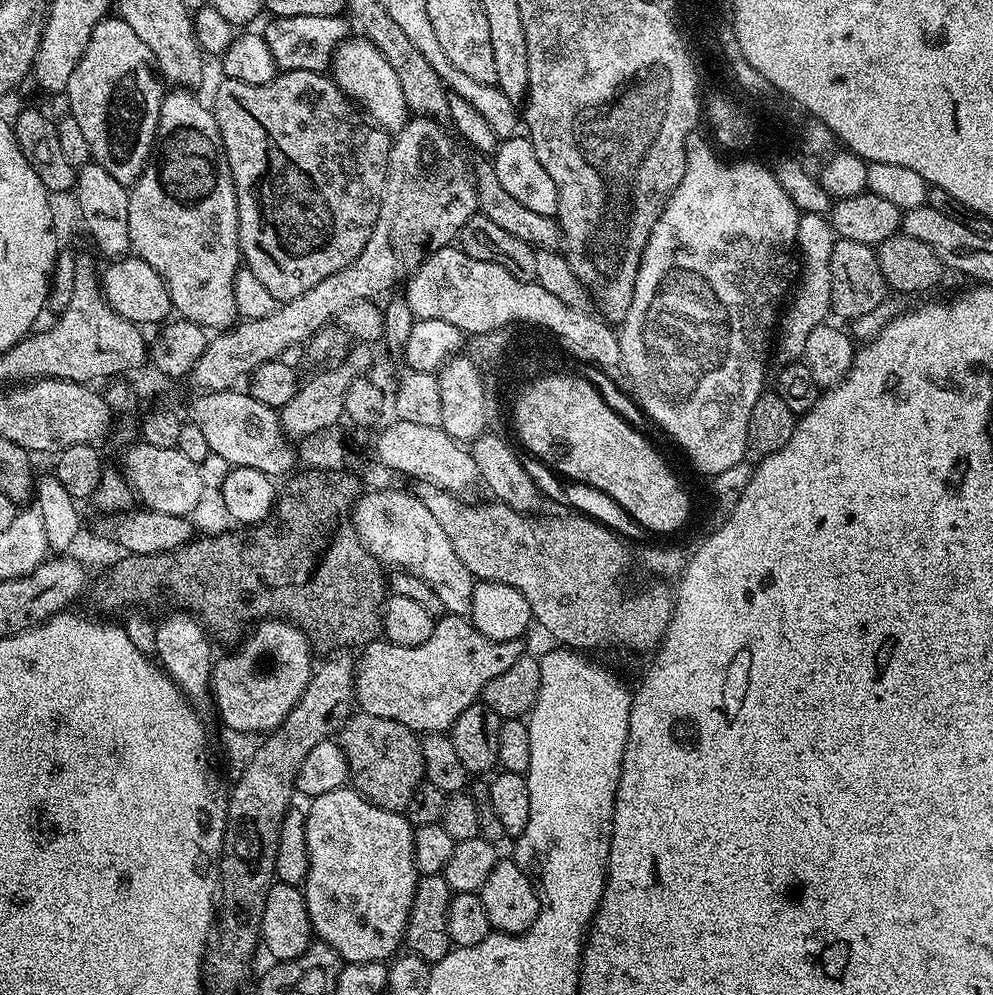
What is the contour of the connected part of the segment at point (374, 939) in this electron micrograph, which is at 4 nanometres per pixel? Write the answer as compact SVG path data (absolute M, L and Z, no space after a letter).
M352 786L311 797L309 804L312 805L306 808L304 817L308 873L302 891L313 933L330 945L341 961L349 964L371 960L391 961L404 944L404 931L416 893L418 873L412 841L414 826L404 812L391 812L374 806Z

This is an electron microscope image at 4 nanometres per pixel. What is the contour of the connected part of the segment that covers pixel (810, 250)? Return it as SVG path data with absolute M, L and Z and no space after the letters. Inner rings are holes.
M820 214L801 215L798 226L797 251L802 258L802 272L798 284L798 292L790 310L783 313L778 324L776 350L779 350L782 360L792 362L803 357L806 341L810 333L820 324L827 321L832 306L832 271L830 257L833 254L837 237L832 229L831 221Z

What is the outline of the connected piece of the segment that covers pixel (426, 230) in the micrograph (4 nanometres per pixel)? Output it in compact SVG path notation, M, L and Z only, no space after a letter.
M416 116L395 133L378 218L366 246L362 246L362 254L338 274L322 278L306 294L283 301L266 318L244 318L227 330L217 331L192 371L190 383L196 390L205 393L235 389L239 380L241 383L258 366L281 359L288 354L284 352L299 344L307 345L315 332L327 328L350 306L363 300L375 301L380 298L376 296L390 291L400 278L407 248L419 244L429 244L432 250L446 248L459 237L462 226L478 212L476 181L469 161L464 161L456 149L453 133L444 127L429 117Z

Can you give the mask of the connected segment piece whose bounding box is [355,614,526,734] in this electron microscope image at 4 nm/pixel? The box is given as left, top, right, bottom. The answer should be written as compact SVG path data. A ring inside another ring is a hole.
M451 614L441 615L436 620L430 638L426 638L426 642L418 646L409 648L391 644L387 638L369 640L359 653L356 670L355 703L359 711L365 716L402 722L402 726L417 734L447 733L452 723L462 714L462 710L481 699L486 682L490 682L490 678L498 678L498 674L506 674L506 670L510 670L510 666L514 666L514 662L518 662L518 658L525 655L523 639L506 642L481 639L480 648L456 648L456 624L457 617Z

